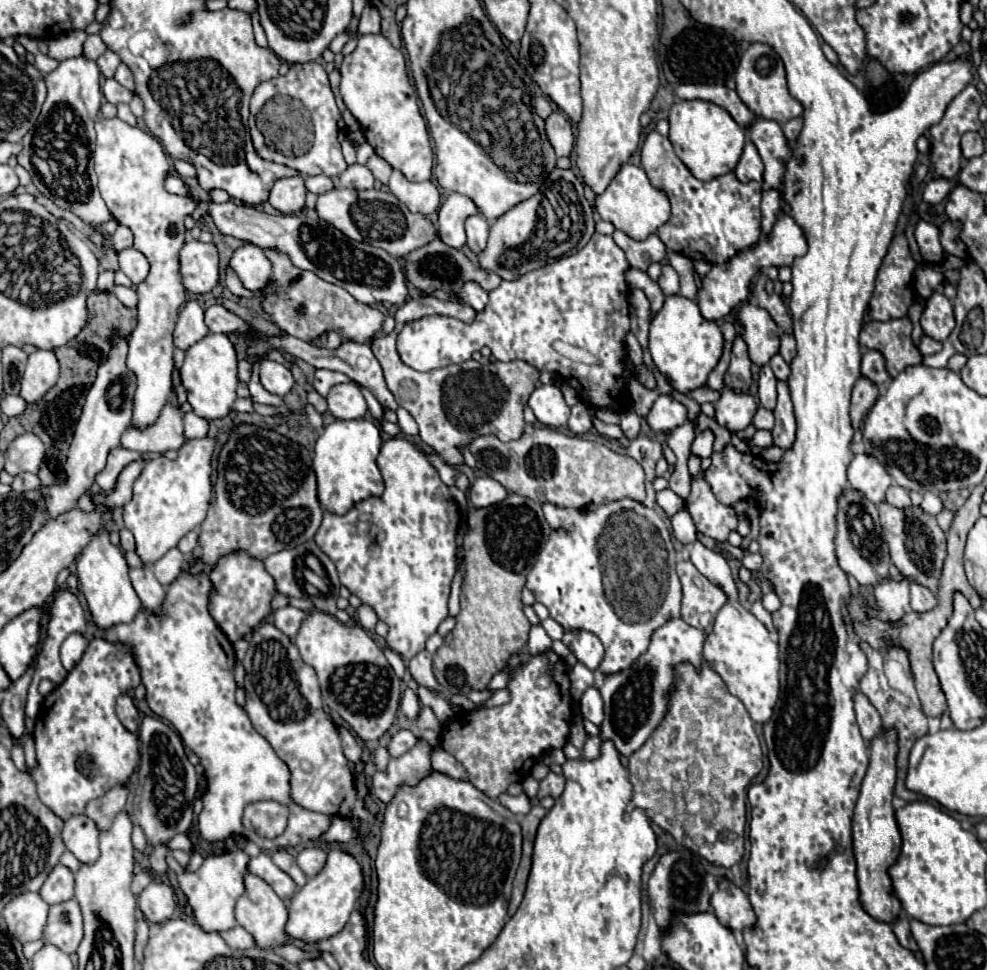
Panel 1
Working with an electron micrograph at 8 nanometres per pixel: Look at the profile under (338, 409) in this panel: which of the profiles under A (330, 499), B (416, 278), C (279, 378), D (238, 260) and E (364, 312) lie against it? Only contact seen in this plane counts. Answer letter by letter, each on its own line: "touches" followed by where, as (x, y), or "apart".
A: touches (349, 419)
B: apart
C: apart
D: apart
E: apart

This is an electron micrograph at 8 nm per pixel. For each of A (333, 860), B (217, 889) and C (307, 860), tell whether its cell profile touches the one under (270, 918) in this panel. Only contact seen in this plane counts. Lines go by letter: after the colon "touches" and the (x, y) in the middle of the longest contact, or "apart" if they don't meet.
A: touches (288, 934)
B: touches (238, 899)
C: apart

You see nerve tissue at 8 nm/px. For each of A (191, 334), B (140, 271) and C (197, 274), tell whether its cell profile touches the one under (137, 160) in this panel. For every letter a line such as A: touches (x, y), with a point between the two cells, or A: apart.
A: touches (175, 324)
B: touches (146, 260)
C: touches (178, 268)

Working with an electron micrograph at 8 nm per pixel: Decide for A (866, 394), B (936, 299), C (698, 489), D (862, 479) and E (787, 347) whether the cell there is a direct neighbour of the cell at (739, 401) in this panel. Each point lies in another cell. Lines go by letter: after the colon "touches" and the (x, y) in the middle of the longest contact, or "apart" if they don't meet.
A: apart
B: apart
C: apart
D: apart
E: apart

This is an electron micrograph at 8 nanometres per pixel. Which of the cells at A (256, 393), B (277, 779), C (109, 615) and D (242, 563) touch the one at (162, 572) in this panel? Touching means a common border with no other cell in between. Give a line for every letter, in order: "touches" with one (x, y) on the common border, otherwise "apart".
A: apart
B: touches (176, 577)
C: apart
D: apart

